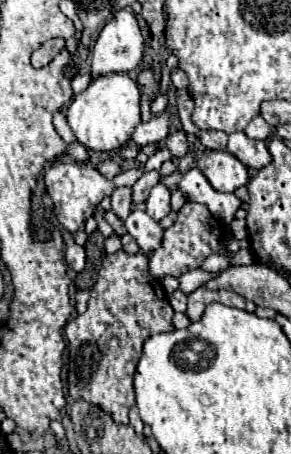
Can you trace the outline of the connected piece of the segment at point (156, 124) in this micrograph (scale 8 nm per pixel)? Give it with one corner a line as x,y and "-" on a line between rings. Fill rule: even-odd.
160,113
158,117
146,121
146,123
140,123
132,135
132,141
138,145
138,147
144,147
144,145
150,145
150,143
158,143
162,141
170,131
170,119
168,119
168,113

